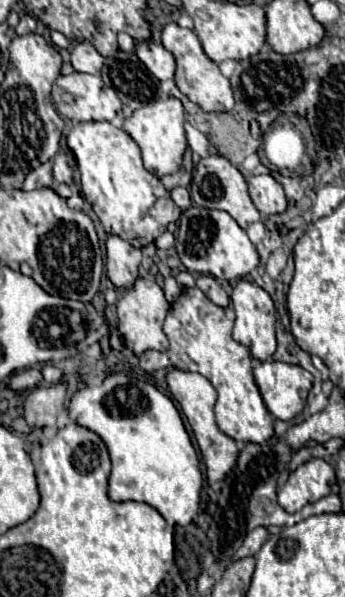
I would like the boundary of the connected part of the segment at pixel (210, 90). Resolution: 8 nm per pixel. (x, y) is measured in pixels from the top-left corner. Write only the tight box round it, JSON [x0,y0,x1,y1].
[162,22,234,112]

